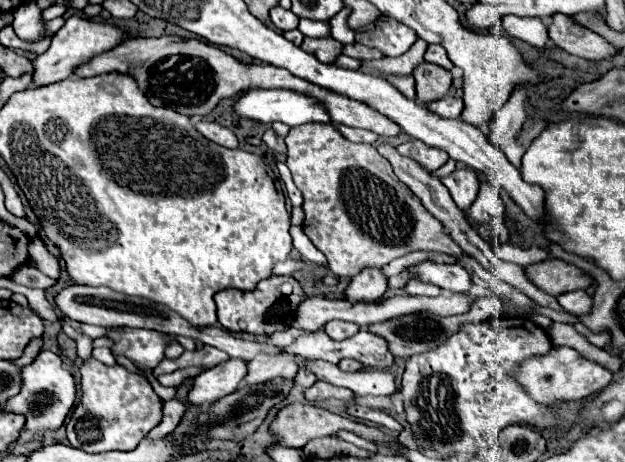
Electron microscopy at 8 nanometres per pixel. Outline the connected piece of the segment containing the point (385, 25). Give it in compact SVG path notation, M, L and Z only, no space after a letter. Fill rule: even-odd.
M381 16L377 22L355 32L355 42L381 50L385 56L401 56L415 44L415 30Z

